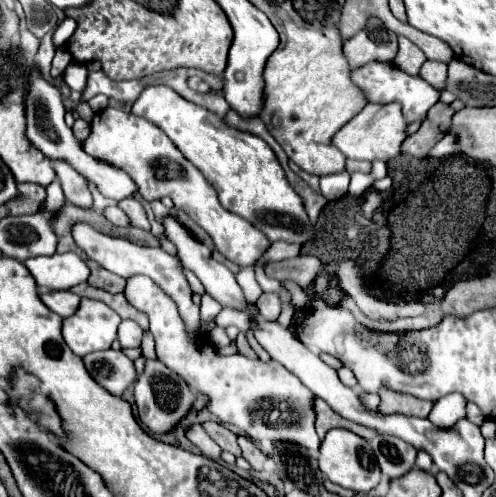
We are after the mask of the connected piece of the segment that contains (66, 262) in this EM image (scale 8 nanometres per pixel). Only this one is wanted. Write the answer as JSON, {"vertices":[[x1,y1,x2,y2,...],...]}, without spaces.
{"vertices":[[74,252,28,258,24,260,24,266,30,270,36,284,46,290,68,290,86,282,90,276,88,266]]}

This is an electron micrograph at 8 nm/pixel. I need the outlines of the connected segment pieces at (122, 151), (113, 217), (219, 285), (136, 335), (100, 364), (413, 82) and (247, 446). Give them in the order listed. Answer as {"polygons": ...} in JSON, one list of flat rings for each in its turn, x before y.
{"polygons":[[[106,108,94,116,92,132,84,140,84,150,94,158,124,170,136,182,138,192,146,202,160,200,164,196,172,198,178,210,186,212,204,229,216,246,224,248,224,256,228,260,252,260,268,250,268,238,218,202,216,190,206,184,204,176,182,156,182,152,160,132,156,124,120,108]],[[110,206,110,208,106,208,106,212,104,212,104,216,114,224,114,226,130,226,130,220,128,220,128,216,118,208,118,206]],[[170,216,168,220,164,220,164,228,166,228,166,238,176,244,182,264,198,276,198,280,204,284,204,290,206,290,210,296,214,296,222,306,246,308,246,300,244,300,242,288,238,286,234,274,232,274,224,264,218,264,218,262,210,256,210,250,208,250,200,240,196,240,196,238,194,238,176,218,172,218,172,216]],[[122,320,118,328,118,342,122,348,138,348,142,342,142,328,132,320]],[[110,348,102,352,92,352,84,356,84,364,90,376,114,396,122,396,122,392,138,378,134,362,122,350]],[[370,62,358,70,350,72,352,84,360,88,360,92,366,96,370,104,388,104,388,102,398,102,402,106,402,116,408,124,424,120,426,112,438,102,440,92,436,92,432,86,424,84,420,76,410,76,406,72,400,72,396,66,386,64,386,62]],[[238,436,238,444,242,448,242,456,250,462,250,466,254,470,262,470,266,462,266,454,248,436]]]}

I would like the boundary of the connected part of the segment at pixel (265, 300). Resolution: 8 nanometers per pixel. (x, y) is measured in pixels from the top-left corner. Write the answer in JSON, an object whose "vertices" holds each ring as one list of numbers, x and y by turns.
{"vertices":[[262,294,260,296,260,312,266,320,276,320,280,314,280,300,276,294]]}

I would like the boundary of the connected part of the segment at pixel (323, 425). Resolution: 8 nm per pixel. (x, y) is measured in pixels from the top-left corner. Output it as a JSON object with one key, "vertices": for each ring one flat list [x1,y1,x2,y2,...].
{"vertices":[[314,396,312,408,316,412,316,432,318,432,320,438,324,438,324,434,328,430,332,430,332,428,346,428,346,430,350,430,350,432,354,432,354,434,370,440,370,428,364,428,364,426,360,426,356,422,350,422,350,420,342,418,324,400,320,400,320,398]]}

